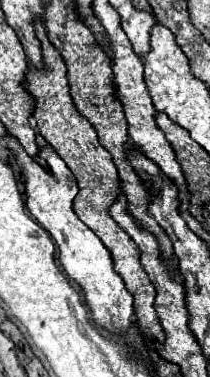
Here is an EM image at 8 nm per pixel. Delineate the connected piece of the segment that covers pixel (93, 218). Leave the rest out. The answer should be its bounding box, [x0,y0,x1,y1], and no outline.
[24,19,164,349]

